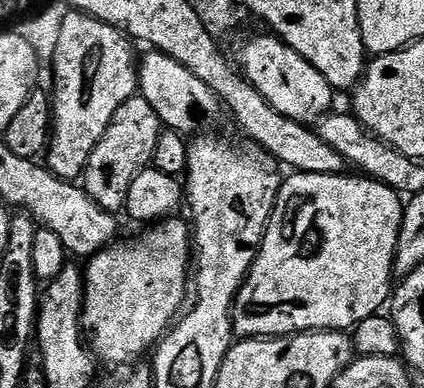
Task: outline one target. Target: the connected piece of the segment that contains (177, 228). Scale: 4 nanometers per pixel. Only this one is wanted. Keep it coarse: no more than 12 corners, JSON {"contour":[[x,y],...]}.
{"contour":[[191,227],[114,242],[84,268],[81,330],[133,365],[182,314]]}

